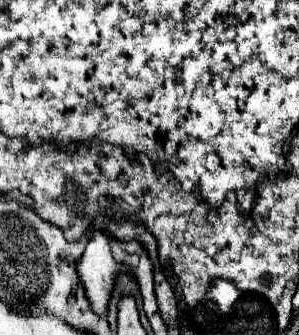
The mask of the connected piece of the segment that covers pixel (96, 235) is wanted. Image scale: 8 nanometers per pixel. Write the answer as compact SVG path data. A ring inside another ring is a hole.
M94 230L82 258L78 260L78 274L96 314L102 314L110 300L110 254L106 254L110 252L110 246L106 236L104 230Z

